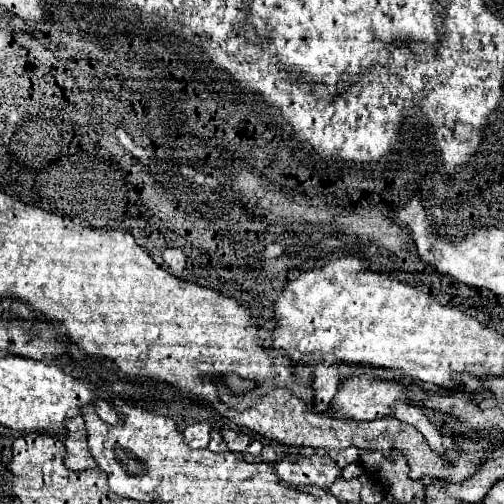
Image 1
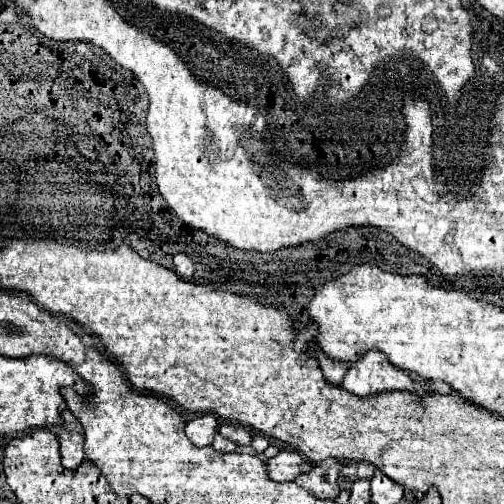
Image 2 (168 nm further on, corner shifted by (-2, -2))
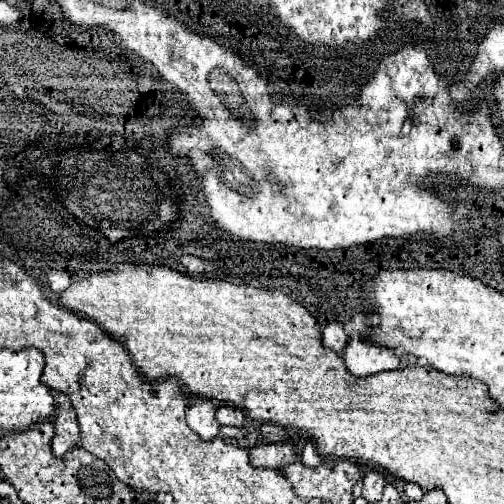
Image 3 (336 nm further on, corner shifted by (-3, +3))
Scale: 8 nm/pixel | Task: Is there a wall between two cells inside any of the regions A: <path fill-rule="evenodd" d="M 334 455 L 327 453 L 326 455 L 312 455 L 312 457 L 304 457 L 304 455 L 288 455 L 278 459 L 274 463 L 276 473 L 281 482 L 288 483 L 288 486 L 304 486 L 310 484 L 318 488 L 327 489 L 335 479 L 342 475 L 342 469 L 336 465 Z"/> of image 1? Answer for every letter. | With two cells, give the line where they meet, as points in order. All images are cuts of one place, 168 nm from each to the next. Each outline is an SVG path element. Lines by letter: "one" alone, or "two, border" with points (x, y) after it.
A: one

